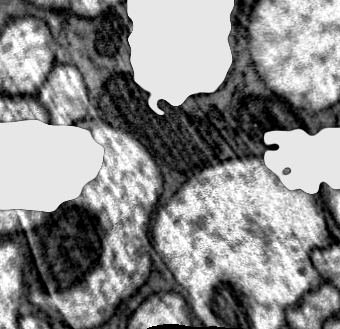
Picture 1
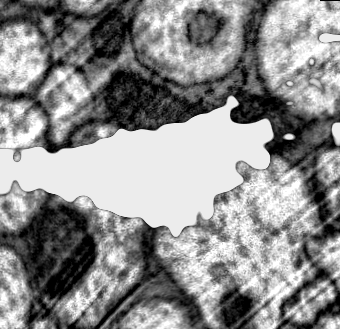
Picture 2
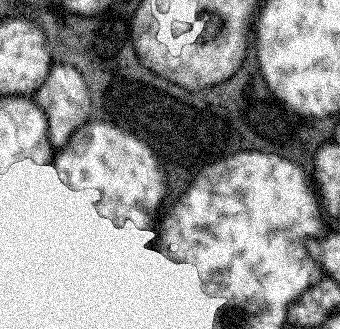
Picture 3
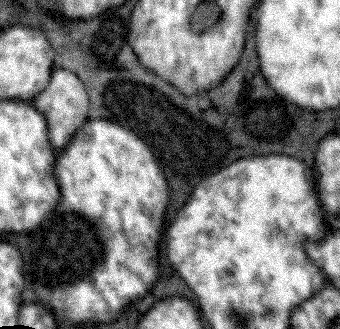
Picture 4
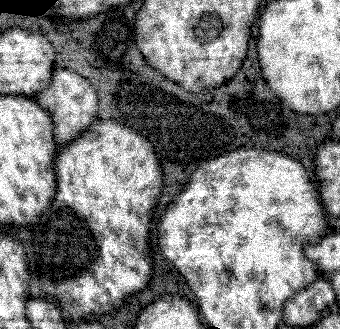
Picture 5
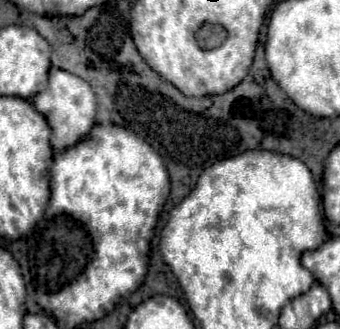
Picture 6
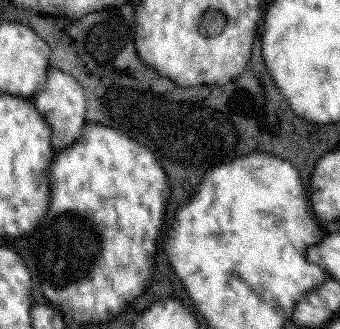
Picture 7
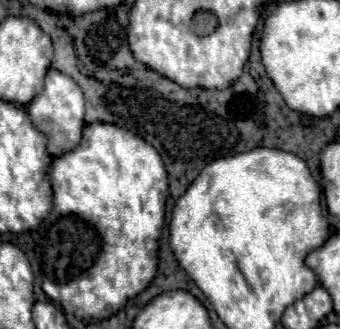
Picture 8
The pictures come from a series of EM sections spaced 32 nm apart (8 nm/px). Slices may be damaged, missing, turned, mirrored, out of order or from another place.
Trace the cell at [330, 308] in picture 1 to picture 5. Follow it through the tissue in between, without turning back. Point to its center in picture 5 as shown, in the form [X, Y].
[303, 311]

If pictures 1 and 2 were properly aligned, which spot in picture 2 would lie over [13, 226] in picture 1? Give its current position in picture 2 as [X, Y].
[0, 229]

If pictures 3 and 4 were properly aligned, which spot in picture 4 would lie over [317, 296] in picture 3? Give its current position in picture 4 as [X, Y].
[319, 304]

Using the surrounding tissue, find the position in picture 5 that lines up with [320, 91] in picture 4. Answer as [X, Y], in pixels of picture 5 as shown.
[316, 95]

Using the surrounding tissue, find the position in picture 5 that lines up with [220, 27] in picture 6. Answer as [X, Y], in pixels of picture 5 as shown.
[217, 18]

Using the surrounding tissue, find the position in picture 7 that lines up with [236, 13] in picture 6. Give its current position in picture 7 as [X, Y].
[235, 0]

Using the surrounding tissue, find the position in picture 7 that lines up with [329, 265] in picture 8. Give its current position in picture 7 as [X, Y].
[334, 261]

